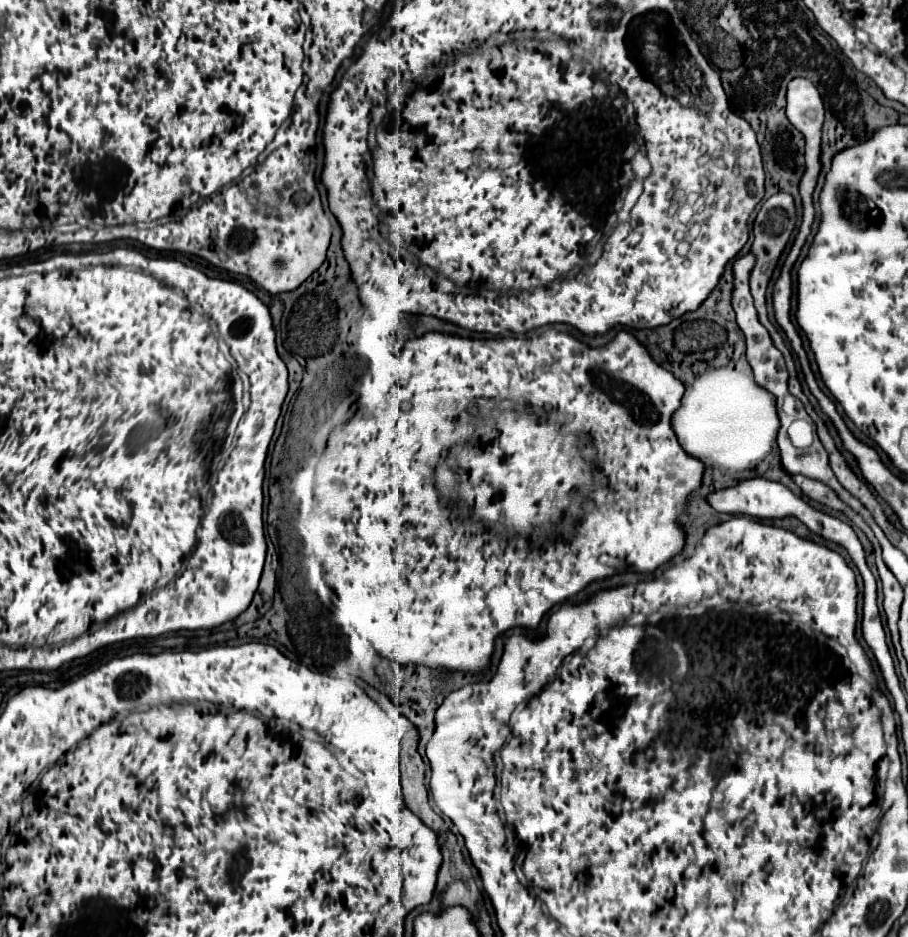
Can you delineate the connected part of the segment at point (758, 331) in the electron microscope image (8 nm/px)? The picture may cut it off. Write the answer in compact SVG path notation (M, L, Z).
M744 255L744 257L738 257L734 263L732 263L732 273L734 273L734 281L732 281L732 305L734 305L734 311L736 311L736 321L738 321L738 327L742 329L744 337L746 337L746 357L748 357L748 363L754 371L754 379L760 387L764 387L766 391L770 391L774 397L776 397L776 409L780 415L786 415L784 413L784 399L788 395L788 371L786 371L786 365L784 365L784 359L782 359L782 353L772 345L772 339L768 335L768 331L760 325L758 321L758 315L756 315L756 309L754 309L754 303L752 303L752 295L750 295L750 287L748 287L748 275L750 275L750 269L754 267L754 257L750 255Z

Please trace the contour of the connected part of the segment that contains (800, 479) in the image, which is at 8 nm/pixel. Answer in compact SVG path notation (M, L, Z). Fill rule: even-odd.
M794 475L792 479L794 479L794 483L802 489L802 493L804 493L808 499L818 501L818 503L822 503L822 505L830 507L830 509L842 511L842 513L844 513L844 515L846 515L854 525L858 525L858 527L868 535L870 543L874 545L876 537L874 537L872 529L862 521L862 517L860 517L858 513L854 513L848 505L844 505L844 503L838 499L838 495L836 495L832 489L828 489L828 485L824 485L824 483L820 483L820 481L816 481L816 479L808 479L808 477L804 477L804 475Z

